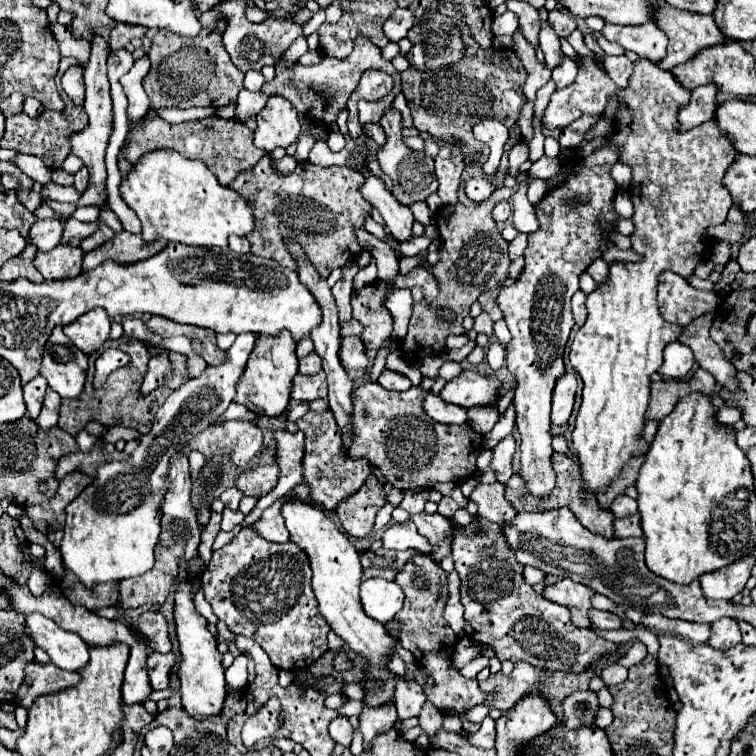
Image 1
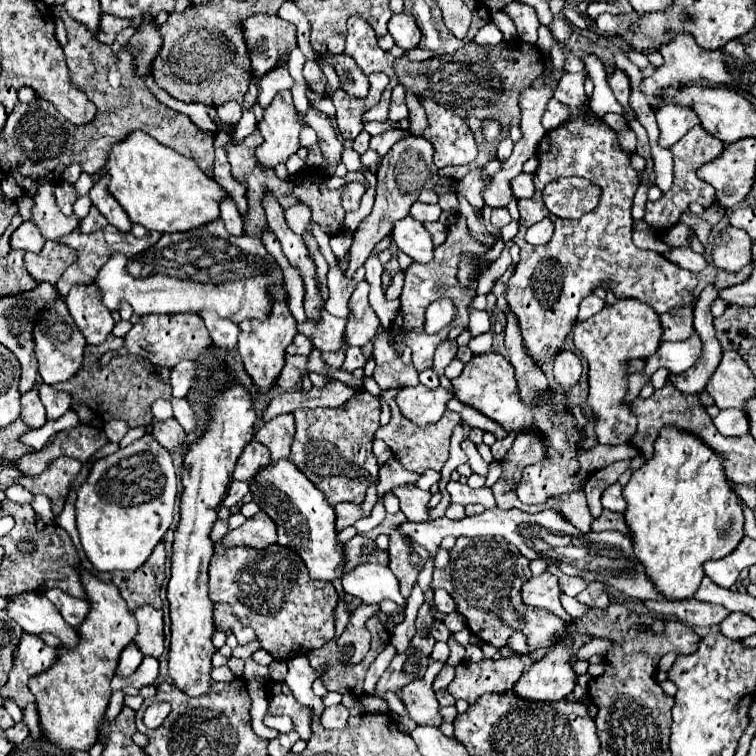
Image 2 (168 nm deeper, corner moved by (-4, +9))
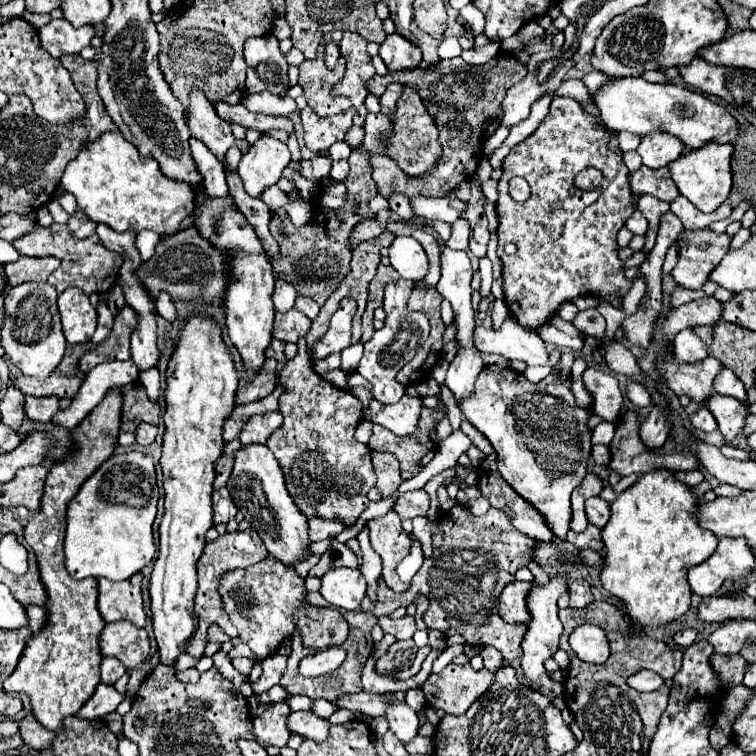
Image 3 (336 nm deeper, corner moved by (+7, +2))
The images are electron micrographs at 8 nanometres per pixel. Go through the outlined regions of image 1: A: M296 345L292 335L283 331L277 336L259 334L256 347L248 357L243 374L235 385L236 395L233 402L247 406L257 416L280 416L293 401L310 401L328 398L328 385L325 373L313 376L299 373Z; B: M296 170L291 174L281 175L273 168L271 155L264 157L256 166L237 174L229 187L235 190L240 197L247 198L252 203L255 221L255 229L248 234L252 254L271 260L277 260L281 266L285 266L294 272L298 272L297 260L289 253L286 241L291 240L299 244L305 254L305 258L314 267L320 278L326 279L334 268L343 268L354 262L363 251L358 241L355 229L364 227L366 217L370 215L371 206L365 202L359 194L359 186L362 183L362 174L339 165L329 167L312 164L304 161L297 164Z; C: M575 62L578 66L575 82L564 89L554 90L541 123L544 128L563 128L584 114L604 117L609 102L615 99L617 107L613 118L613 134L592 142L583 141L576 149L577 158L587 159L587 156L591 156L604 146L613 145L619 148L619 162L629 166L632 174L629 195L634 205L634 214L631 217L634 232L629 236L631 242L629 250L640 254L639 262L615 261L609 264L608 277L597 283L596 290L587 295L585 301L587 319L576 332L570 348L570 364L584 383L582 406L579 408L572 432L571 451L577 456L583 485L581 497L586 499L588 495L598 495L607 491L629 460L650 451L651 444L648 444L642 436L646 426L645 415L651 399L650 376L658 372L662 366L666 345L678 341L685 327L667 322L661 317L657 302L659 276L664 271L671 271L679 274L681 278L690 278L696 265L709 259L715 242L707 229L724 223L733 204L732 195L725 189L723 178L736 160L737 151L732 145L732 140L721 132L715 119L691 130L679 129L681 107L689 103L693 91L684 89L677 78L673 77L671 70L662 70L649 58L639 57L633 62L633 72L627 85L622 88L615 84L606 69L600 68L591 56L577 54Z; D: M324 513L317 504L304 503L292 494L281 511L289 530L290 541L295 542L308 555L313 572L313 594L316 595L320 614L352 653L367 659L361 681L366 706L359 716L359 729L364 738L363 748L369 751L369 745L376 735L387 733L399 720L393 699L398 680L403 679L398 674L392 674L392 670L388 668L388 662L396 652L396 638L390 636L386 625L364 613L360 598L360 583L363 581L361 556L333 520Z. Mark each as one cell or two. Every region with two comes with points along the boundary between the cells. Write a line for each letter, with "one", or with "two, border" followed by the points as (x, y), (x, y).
A: two, border (298, 372), (292, 379), (291, 391), (289, 393), (292, 401)
B: one
C: one
D: two, border (392, 703), (386, 702), (383, 705), (366, 706)

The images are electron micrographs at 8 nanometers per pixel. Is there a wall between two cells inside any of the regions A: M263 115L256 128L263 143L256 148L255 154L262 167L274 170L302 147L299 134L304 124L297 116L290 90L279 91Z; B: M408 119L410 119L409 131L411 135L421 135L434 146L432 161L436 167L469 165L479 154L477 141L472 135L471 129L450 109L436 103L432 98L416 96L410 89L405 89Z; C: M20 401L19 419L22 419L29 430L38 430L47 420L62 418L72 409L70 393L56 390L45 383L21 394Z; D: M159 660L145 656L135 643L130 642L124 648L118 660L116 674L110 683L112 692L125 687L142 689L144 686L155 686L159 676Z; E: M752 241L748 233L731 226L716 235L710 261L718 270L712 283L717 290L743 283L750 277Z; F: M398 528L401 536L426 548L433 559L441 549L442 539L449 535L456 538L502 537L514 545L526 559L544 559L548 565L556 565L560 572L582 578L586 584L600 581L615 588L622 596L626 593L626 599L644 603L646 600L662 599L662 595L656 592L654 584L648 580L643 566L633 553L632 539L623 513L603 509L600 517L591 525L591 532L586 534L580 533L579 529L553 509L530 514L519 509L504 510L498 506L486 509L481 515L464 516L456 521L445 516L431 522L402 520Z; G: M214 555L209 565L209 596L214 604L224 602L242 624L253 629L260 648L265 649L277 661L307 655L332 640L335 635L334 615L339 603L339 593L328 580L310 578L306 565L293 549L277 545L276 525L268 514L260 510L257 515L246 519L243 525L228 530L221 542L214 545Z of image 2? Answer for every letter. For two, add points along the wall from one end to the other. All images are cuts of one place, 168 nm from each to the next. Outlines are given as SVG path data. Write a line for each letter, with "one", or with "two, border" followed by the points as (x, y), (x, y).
A: one
B: two, border (419, 96), (418, 100), (425, 113), (426, 120), (426, 125), (419, 134)
C: two, border (38, 388), (39, 401), (44, 408), (47, 419)
D: two, border (145, 656), (135, 670), (127, 676), (115, 674)
E: two, border (750, 264), (735, 272), (718, 271)
F: two, border (591, 532), (617, 530), (628, 535)
G: two, border (220, 542), (229, 547), (240, 545), (256, 549), (276, 544)

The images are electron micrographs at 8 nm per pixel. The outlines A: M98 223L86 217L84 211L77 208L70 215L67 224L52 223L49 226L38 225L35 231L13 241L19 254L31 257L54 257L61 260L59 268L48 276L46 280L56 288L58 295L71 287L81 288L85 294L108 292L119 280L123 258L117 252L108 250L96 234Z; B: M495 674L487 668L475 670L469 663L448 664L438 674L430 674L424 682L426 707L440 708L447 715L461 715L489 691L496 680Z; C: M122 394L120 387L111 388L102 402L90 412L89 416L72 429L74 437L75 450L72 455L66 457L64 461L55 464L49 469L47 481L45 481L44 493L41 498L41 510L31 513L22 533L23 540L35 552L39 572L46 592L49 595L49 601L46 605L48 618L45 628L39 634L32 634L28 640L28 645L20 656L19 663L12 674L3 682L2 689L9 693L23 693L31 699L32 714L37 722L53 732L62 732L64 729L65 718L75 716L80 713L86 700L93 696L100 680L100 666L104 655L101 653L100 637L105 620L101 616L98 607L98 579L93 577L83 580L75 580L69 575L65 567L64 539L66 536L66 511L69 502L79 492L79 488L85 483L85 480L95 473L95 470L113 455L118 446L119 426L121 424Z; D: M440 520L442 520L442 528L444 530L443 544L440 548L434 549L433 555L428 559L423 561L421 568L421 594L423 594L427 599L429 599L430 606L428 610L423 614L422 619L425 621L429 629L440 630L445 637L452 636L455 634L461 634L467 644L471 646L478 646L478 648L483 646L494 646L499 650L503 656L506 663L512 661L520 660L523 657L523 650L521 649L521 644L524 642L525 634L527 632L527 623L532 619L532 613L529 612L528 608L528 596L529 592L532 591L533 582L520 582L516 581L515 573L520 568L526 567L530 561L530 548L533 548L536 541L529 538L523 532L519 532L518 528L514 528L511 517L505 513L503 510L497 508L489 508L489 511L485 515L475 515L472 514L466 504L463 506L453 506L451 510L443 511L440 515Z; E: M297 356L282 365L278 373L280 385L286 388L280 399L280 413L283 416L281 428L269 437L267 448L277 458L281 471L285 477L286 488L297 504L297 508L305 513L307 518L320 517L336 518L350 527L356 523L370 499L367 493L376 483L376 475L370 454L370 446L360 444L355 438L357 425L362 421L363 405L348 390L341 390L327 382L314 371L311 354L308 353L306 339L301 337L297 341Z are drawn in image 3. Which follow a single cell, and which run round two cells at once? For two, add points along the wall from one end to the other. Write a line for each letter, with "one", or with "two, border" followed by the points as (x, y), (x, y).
A: two, border (67, 224), (70, 231), (80, 238), (95, 233)
B: one
C: one
D: two, border (515, 581), (508, 582), (501, 589), (497, 599), (497, 612), (506, 621), (526, 623)
E: one

